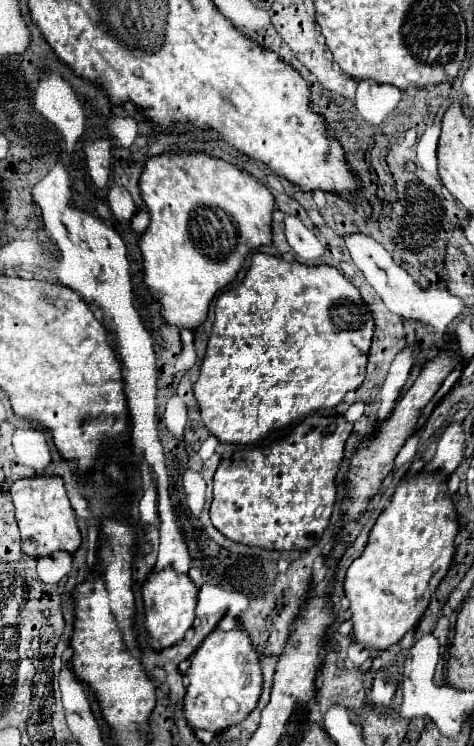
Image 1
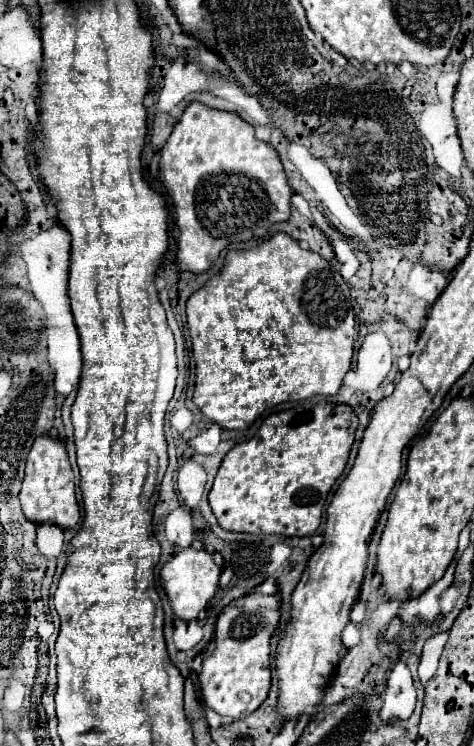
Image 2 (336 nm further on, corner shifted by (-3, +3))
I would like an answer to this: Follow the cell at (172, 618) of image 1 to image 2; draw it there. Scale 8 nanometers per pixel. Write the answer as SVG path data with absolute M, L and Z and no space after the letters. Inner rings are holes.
M182 549L178 551L162 569L160 569L160 583L168 595L168 601L172 605L172 611L176 617L190 621L196 619L200 609L208 605L208 601L214 597L218 589L218 577L220 577L220 567L212 561L212 555L206 553L204 549Z

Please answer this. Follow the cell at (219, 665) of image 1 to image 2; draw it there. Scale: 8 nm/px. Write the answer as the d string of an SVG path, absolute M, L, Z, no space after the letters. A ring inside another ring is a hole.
M256 591L232 601L228 607L224 607L222 615L216 623L216 633L210 643L210 649L204 655L202 671L198 675L200 689L204 703L214 709L222 717L230 719L244 719L250 713L254 713L270 691L270 637L278 625L280 619L280 601L276 595L260 595Z

